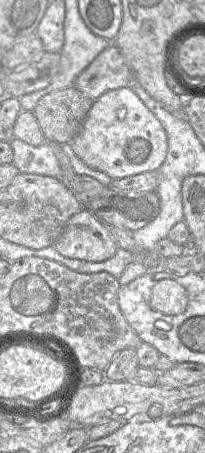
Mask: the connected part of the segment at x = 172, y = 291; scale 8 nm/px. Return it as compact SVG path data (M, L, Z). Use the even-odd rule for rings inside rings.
M163 279L152 288L150 307L165 315L178 315L188 305L188 292L174 280Z

